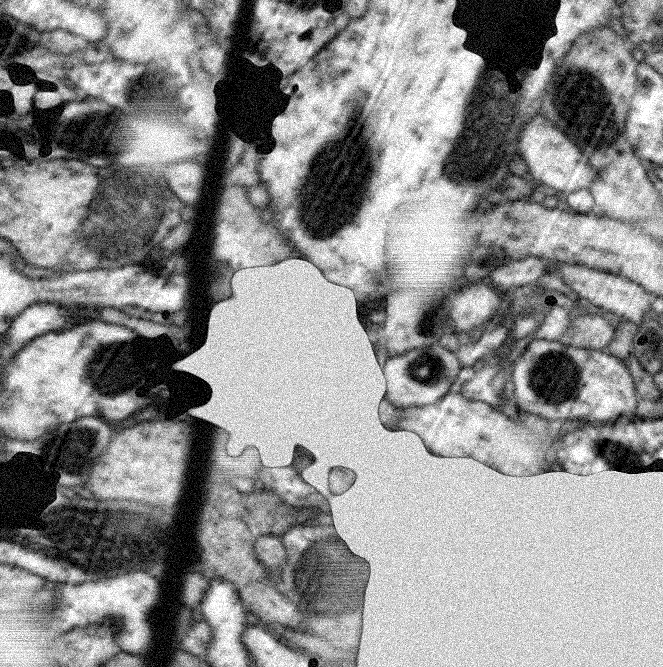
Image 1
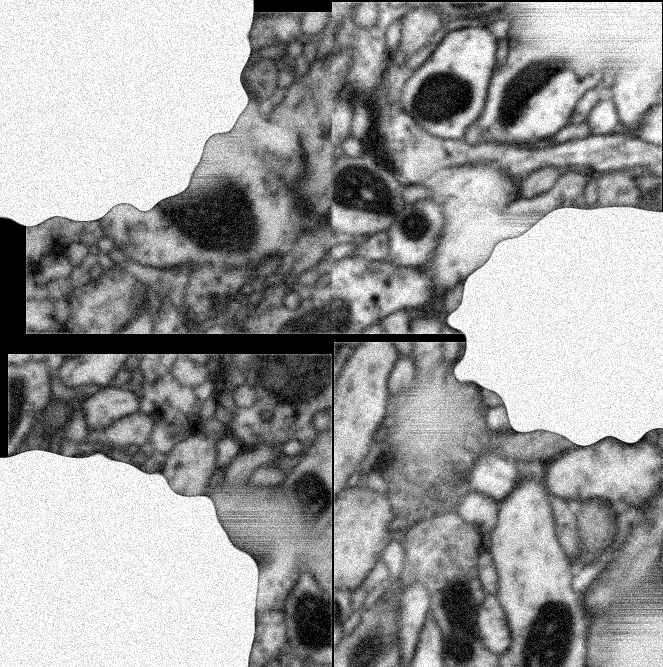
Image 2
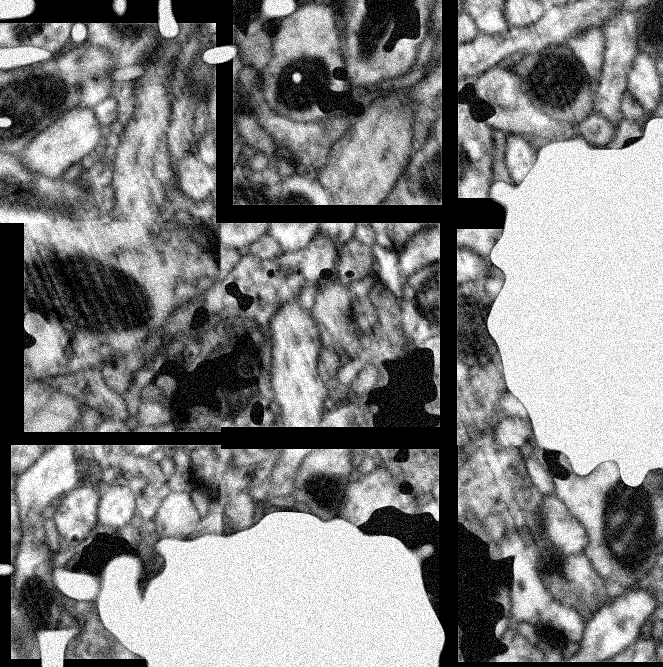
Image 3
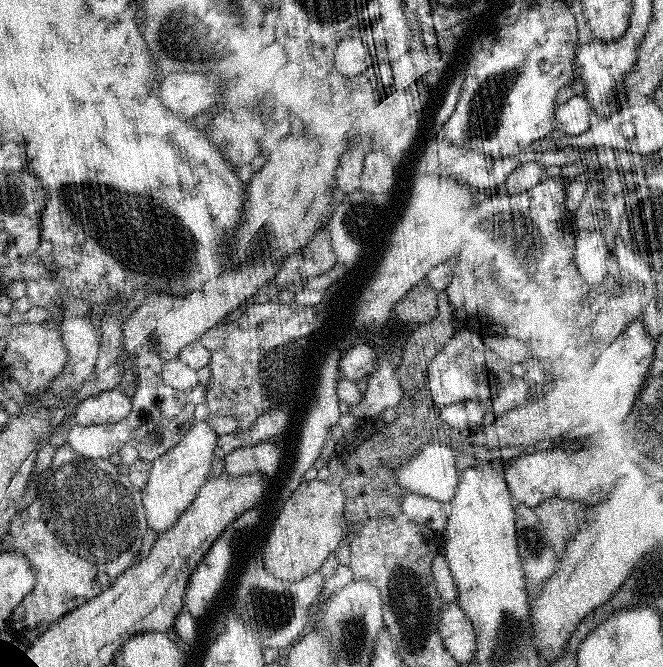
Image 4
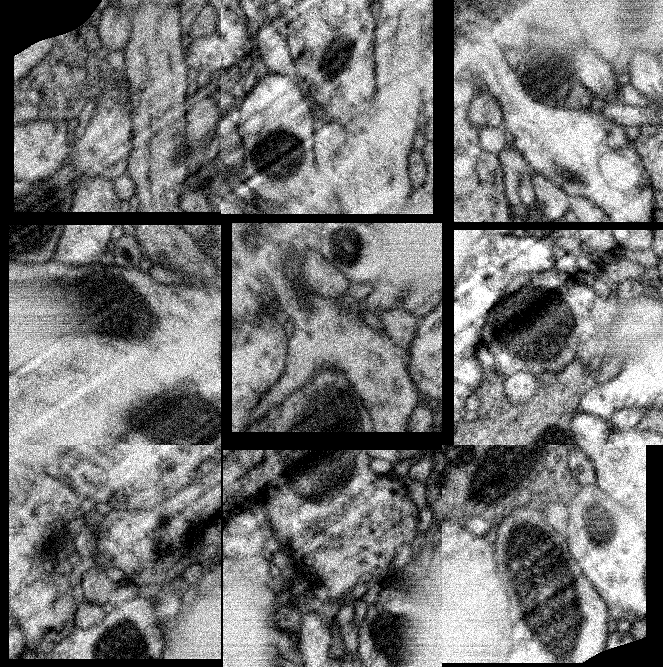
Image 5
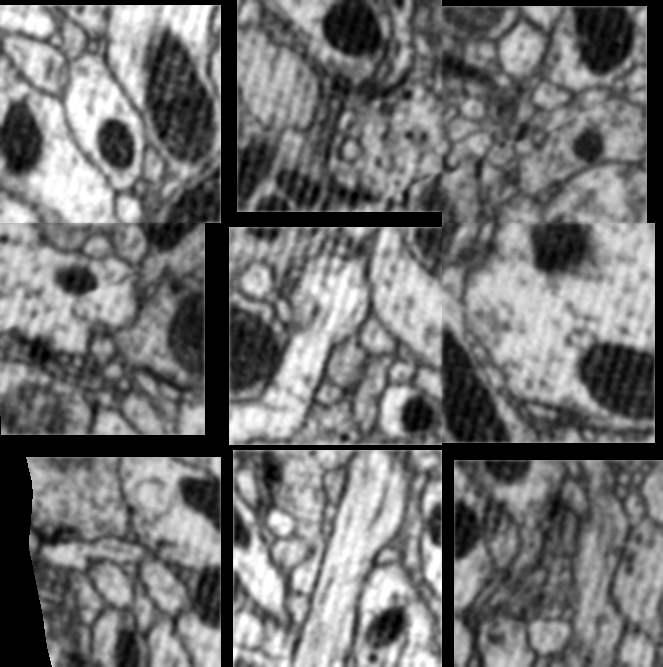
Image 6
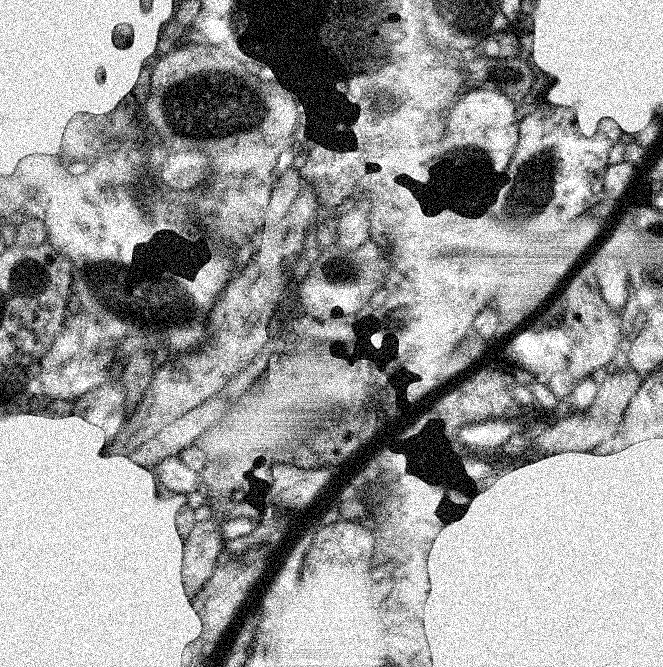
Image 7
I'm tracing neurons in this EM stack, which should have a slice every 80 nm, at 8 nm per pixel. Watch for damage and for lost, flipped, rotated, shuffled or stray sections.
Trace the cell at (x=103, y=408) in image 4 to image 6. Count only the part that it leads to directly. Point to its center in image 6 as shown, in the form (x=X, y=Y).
(x=518, y=51)

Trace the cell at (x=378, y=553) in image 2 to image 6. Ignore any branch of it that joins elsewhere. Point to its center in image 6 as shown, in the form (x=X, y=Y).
(x=280, y=89)

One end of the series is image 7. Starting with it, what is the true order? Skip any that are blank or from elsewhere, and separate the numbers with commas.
7, 4, 2, 3, 1, 5, 6

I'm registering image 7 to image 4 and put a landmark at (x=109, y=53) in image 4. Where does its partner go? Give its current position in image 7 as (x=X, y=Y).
(x=118, y=129)

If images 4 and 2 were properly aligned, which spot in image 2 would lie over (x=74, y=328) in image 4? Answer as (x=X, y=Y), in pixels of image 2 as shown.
(x=130, y=289)

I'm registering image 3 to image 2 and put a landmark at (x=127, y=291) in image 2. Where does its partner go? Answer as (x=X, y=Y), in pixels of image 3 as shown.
(x=46, y=404)

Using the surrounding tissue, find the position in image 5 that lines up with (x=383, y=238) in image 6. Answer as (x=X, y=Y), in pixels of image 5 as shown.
(x=392, y=419)

